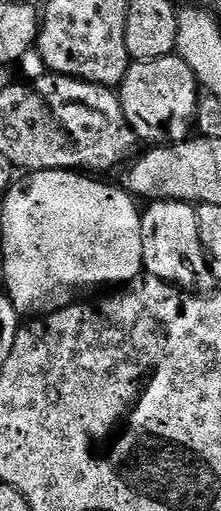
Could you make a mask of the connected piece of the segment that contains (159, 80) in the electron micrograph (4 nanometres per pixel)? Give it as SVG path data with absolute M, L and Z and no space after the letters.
M176 55L133 61L119 86L121 110L127 123L142 142L153 141L149 143L157 147L184 141L194 132L198 92L199 86L191 67Z

